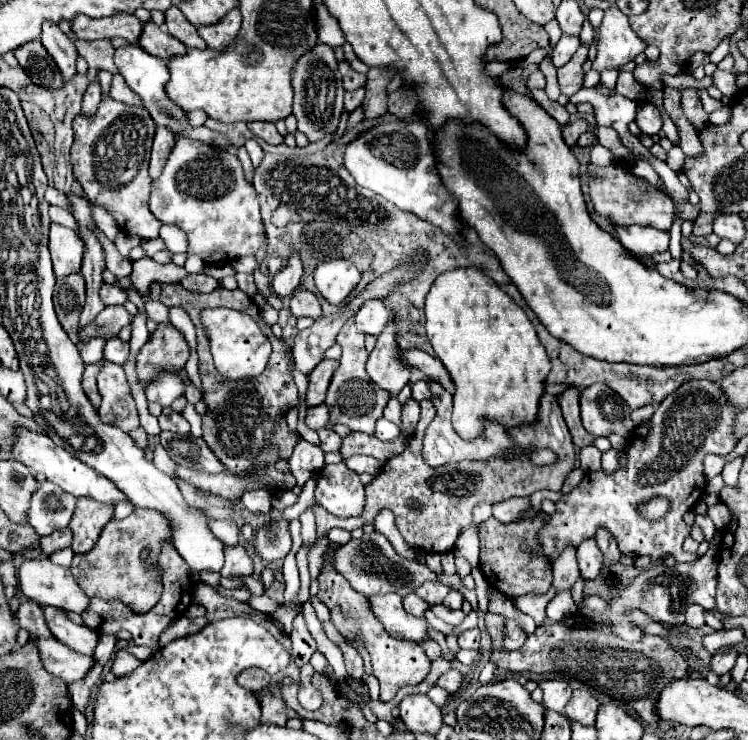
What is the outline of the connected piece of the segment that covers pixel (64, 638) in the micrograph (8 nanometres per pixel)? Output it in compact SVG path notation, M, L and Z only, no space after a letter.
M43 606L43 612L45 612L45 620L47 620L49 630L53 632L53 636L61 644L65 644L73 652L81 652L85 656L95 654L95 648L99 644L99 634L97 632L89 630L87 626L73 624L59 608Z

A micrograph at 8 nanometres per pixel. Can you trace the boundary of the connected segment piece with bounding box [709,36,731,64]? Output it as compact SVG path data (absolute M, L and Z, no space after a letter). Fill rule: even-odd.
M725 37L720 44L709 54L710 61L714 64L718 64L730 51L731 37Z

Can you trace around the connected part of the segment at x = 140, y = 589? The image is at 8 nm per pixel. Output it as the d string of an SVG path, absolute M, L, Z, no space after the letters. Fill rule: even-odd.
M137 508L131 516L123 520L111 520L103 528L97 544L85 552L75 554L71 564L71 574L81 586L81 590L93 598L101 596L105 600L119 598L135 612L151 610L161 594L161 578L155 574L157 556L161 554L161 544L169 542L169 520L161 516L161 512L153 512L147 508ZM151 548L149 562L141 560L141 550Z

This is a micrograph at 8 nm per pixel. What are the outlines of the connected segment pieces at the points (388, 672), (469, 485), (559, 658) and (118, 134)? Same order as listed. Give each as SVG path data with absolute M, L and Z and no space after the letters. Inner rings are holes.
M325 562L325 568L321 570L319 578L319 594L317 598L321 602L325 602L325 606L331 610L331 618L335 628L347 638L361 638L367 644L369 656L371 656L371 664L373 664L373 674L377 676L379 684L381 684L381 700L389 702L395 698L397 690L407 686L407 684L419 684L425 680L425 676L431 670L431 660L427 658L427 654L423 652L421 644L413 644L409 640L395 640L391 638L383 626L373 618L367 598L357 594L349 582L333 570L333 566L329 562Z
M543 394L539 402L539 414L533 424L521 424L513 428L505 428L511 444L513 456L499 456L497 460L463 460L457 464L445 464L441 468L433 468L425 464L421 456L423 436L431 420L435 418L435 406L431 400L421 400L421 418L415 434L409 438L405 450L393 458L389 458L379 476L375 476L365 486L365 508L357 518L335 518L319 504L313 506L313 514L317 520L317 540L321 540L331 528L355 530L365 524L373 524L375 516L381 510L391 510L395 514L395 524L411 548L425 550L429 554L445 554L451 552L459 540L459 536L473 526L473 508L487 500L491 504L513 498L513 496L531 496L537 490L561 490L567 474L575 468L575 446L571 434L561 416L561 408L553 394ZM553 420L561 420L561 440L553 434ZM537 448L549 448L557 454L559 460L547 466L531 464L527 450L533 452ZM409 502L415 502L411 506Z
M487 612L485 626L491 636L491 662L495 662L497 668L533 674L563 674L633 708L647 724L657 722L653 700L659 696L659 688L663 688L663 678L683 678L689 668L665 638L643 636L637 642L625 642L619 636L613 636L607 624L593 624L581 614L567 616L559 622L545 620L517 650L505 650L503 646L505 616Z
M103 100L93 116L83 116L79 114L73 120L73 132L75 132L75 142L71 148L71 166L75 180L83 186L83 196L95 204L105 208L117 222L121 232L135 234L143 240L151 240L159 236L161 222L149 212L149 188L151 188L151 178L147 174L149 168L149 152L151 152L151 142L155 134L155 124L149 112L141 106L127 106L117 100Z

